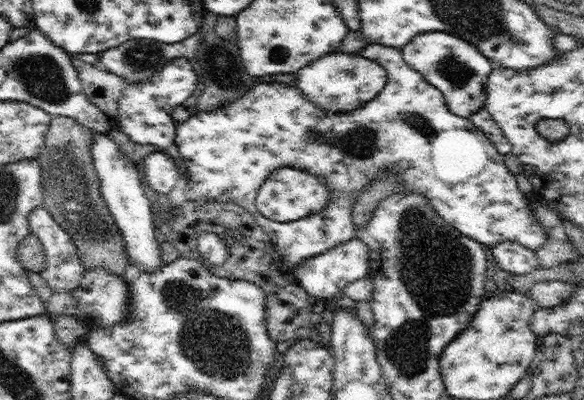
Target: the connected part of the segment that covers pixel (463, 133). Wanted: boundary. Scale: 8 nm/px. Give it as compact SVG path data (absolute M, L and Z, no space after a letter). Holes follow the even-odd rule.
M367 44L359 55L378 61L388 75L387 86L377 94L376 100L359 112L331 113L306 100L297 86L288 86L284 82L260 82L230 106L221 106L210 112L197 111L186 122L177 123L175 143L187 168L186 179L192 194L190 201L213 203L226 200L250 212L260 230L264 230L274 244L280 260L296 276L302 262L322 256L356 237L352 207L370 182L383 172L395 172L402 179L405 192L427 196L442 220L476 244L493 249L500 242L518 242L532 251L544 247L548 232L530 211L529 204L534 197L518 187L516 175L506 166L505 155L496 150L490 139L469 118L462 118L448 108L442 92L406 64L399 47ZM278 167L293 167L323 178L331 192L328 206L290 222L270 220L258 213L255 208L258 191Z

